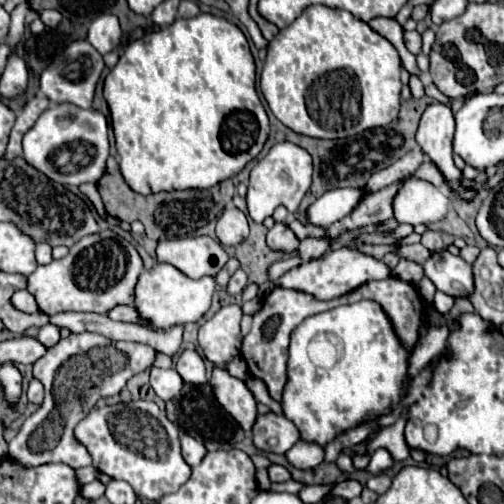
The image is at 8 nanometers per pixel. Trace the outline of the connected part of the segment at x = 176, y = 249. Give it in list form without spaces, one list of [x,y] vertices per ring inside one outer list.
[[[173,236],[159,242],[157,260],[179,268],[189,278],[215,278],[229,260],[223,246],[209,236],[185,237]]]

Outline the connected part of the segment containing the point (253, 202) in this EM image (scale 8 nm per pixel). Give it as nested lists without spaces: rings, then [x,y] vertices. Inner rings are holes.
[[[291,142],[275,144],[269,150],[269,154],[257,162],[257,166],[251,170],[251,176],[249,176],[247,208],[253,222],[263,224],[265,218],[273,216],[277,206],[285,206],[293,214],[311,186],[311,174],[313,174],[311,156],[301,146]]]

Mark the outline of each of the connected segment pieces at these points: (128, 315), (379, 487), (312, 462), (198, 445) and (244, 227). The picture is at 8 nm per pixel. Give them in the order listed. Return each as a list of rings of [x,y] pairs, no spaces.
[[[115,306],[111,312],[109,312],[109,318],[111,320],[121,320],[121,322],[139,322],[139,324],[145,324],[149,326],[147,322],[143,322],[137,314],[137,310],[133,306]]]
[[[385,472],[375,474],[375,476],[371,476],[371,478],[367,480],[367,488],[371,488],[371,490],[373,490],[373,492],[377,492],[377,494],[387,492],[387,490],[389,490],[389,486],[391,486],[391,478],[389,478]]]
[[[299,440],[287,452],[287,458],[297,468],[313,468],[313,466],[317,466],[323,460],[323,448],[321,446],[311,446],[311,442]]]
[[[189,434],[181,436],[181,446],[183,446],[183,458],[189,466],[199,466],[199,462],[205,458],[207,448],[203,446],[203,442],[191,438]]]
[[[227,206],[217,220],[217,238],[219,238],[219,242],[227,244],[227,246],[237,246],[247,236],[249,236],[247,216],[239,208]]]

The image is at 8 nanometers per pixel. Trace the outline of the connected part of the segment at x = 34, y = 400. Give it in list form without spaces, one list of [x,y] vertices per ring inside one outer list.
[[[31,380],[29,382],[29,390],[27,390],[27,398],[31,404],[41,404],[43,402],[43,386],[39,380]]]

